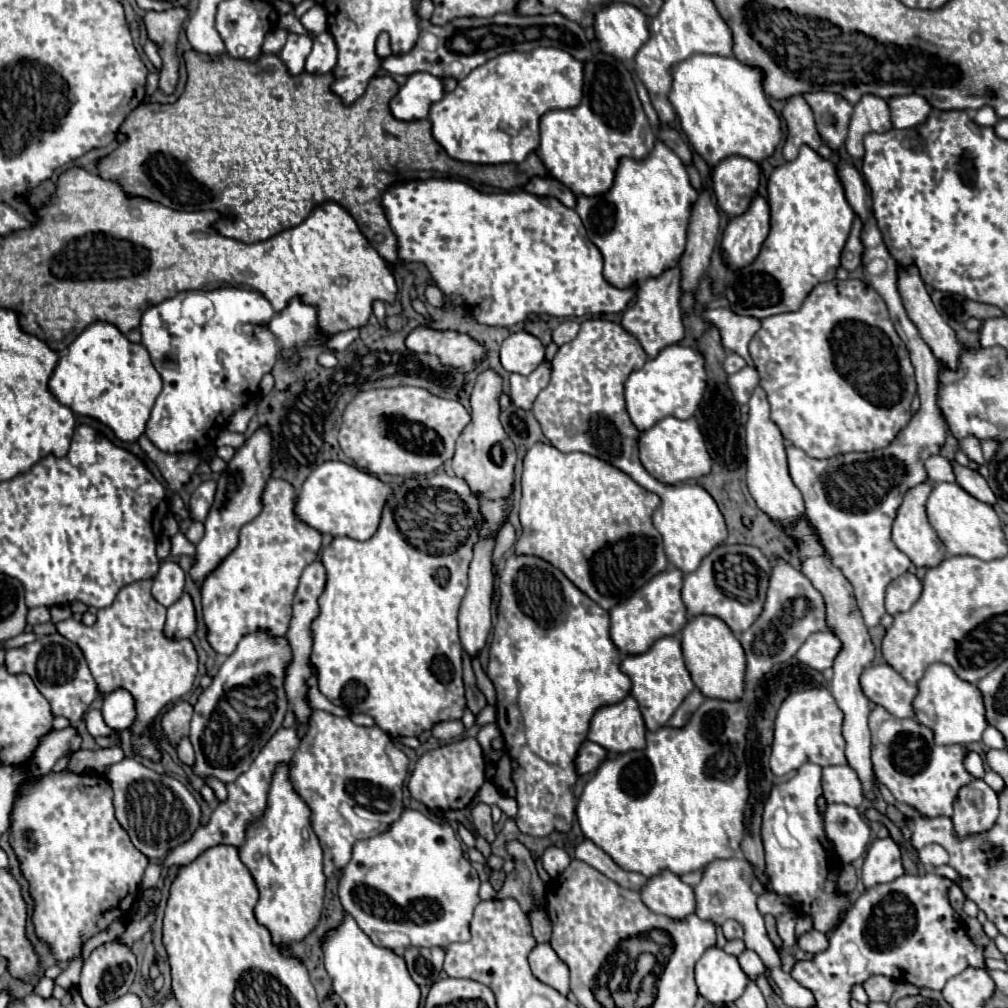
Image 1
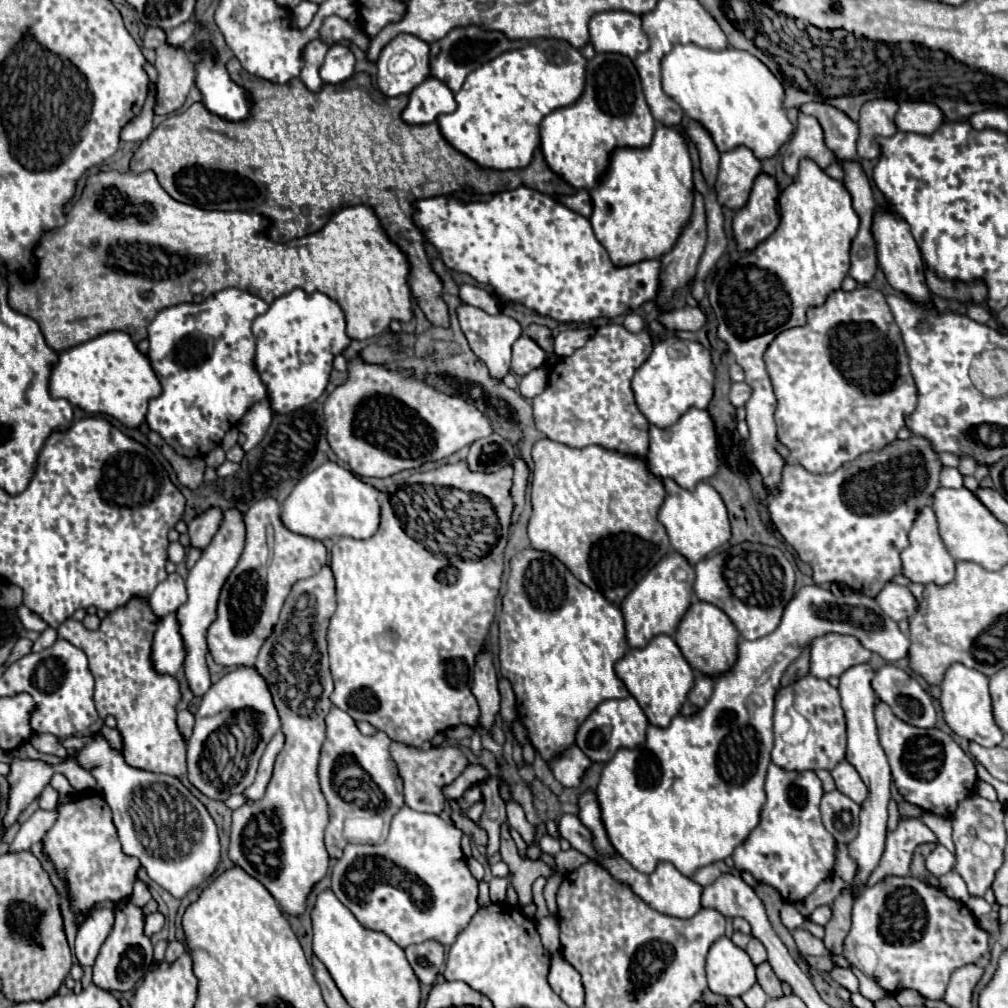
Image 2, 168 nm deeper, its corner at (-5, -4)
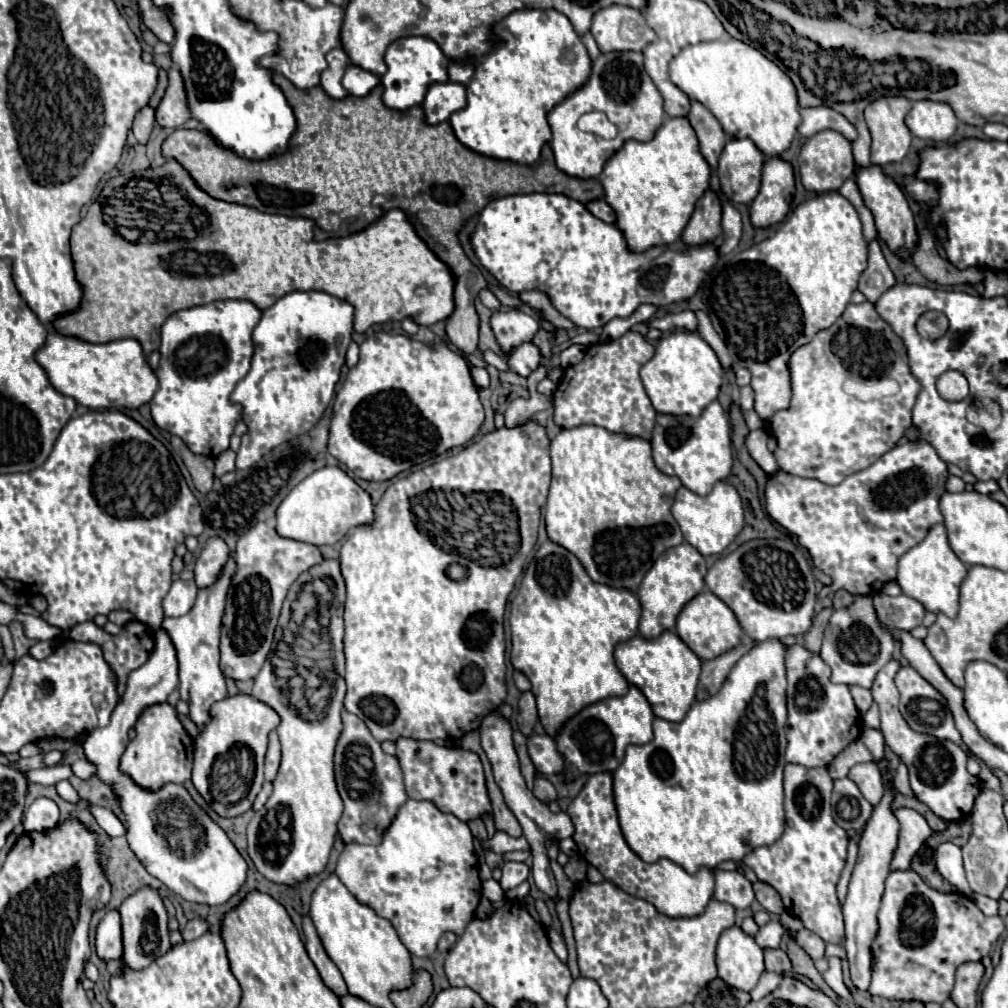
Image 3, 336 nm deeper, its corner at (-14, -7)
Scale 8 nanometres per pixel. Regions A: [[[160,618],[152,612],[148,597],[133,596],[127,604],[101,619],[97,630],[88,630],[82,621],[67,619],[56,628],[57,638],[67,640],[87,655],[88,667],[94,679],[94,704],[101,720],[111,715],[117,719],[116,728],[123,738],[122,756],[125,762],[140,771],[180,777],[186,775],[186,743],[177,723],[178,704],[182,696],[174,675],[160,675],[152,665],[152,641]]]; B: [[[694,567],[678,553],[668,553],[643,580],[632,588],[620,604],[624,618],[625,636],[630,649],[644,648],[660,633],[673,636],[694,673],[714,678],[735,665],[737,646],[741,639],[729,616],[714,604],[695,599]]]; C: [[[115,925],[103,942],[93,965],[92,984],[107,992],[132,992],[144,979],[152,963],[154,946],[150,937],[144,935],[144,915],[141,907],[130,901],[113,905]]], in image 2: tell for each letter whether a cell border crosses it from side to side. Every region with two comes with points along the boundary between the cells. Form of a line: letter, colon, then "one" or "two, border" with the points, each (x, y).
A: one
B: two, border (695, 599), (689, 604), (682, 615), (674, 635)
C: one

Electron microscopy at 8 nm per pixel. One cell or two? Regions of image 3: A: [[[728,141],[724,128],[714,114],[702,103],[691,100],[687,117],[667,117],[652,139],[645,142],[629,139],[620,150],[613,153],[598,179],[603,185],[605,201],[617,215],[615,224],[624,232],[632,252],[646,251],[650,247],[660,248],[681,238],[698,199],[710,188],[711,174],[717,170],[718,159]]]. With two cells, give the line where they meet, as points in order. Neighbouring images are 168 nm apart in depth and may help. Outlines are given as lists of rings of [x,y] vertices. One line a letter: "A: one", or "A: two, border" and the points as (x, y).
A: two, border (687, 117), (696, 135), (699, 152), (712, 172)

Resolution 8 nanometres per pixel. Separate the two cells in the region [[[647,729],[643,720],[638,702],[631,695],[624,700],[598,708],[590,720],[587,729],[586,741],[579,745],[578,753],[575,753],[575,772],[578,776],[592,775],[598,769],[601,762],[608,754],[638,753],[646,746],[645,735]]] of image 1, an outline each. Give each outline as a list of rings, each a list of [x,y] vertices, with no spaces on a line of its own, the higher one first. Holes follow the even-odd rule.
[[[631,695],[624,700],[598,708],[590,720],[590,727],[587,729],[586,741],[598,744],[598,747],[607,750],[608,754],[638,753],[646,746],[645,735],[647,729],[643,720],[638,702]]]
[[[584,741],[579,745],[578,753],[575,753],[575,772],[578,776],[592,775],[607,756],[607,750],[598,747],[598,744]]]

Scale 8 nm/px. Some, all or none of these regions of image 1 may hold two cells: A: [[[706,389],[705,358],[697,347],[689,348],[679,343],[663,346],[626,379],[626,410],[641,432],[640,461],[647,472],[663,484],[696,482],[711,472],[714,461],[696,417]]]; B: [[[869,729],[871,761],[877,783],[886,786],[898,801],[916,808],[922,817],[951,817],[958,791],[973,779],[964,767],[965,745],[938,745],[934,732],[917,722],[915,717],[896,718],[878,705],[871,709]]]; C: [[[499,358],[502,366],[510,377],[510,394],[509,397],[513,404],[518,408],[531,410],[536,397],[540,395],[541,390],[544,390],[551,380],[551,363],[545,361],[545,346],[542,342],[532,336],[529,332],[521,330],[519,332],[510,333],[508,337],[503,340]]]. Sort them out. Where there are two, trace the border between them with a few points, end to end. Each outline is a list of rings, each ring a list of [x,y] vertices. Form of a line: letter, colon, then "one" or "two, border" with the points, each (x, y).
A: two, border (695, 416), (681, 419), (674, 415), (668, 415), (641, 432)
B: one
C: two, border (545, 361), (542, 361), (529, 373), (511, 373)

